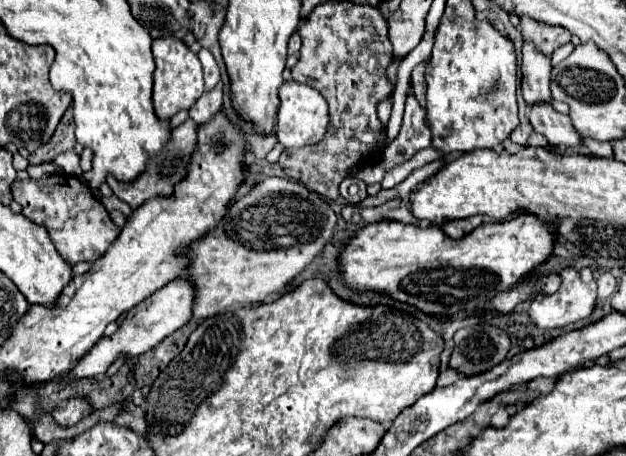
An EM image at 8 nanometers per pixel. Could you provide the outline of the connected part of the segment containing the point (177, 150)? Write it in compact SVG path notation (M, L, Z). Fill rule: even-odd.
M188 118L186 122L182 122L180 126L176 126L176 128L172 130L172 134L170 134L170 140L168 140L168 142L164 144L164 148L160 150L160 154L148 158L144 172L142 172L138 178L134 178L132 182L118 182L112 174L108 174L108 176L106 176L106 182L108 182L108 186L112 188L112 192L114 192L118 198L122 198L126 204L130 204L132 210L140 208L140 206L142 206L146 200L150 200L150 198L156 198L156 196L172 196L174 186L176 186L178 182L182 182L182 180L186 178L186 174L188 174L190 158L192 158L192 154L194 154L194 150L196 150L196 142L198 142L196 130L198 130L198 126L194 126L194 120L190 120L190 118Z

